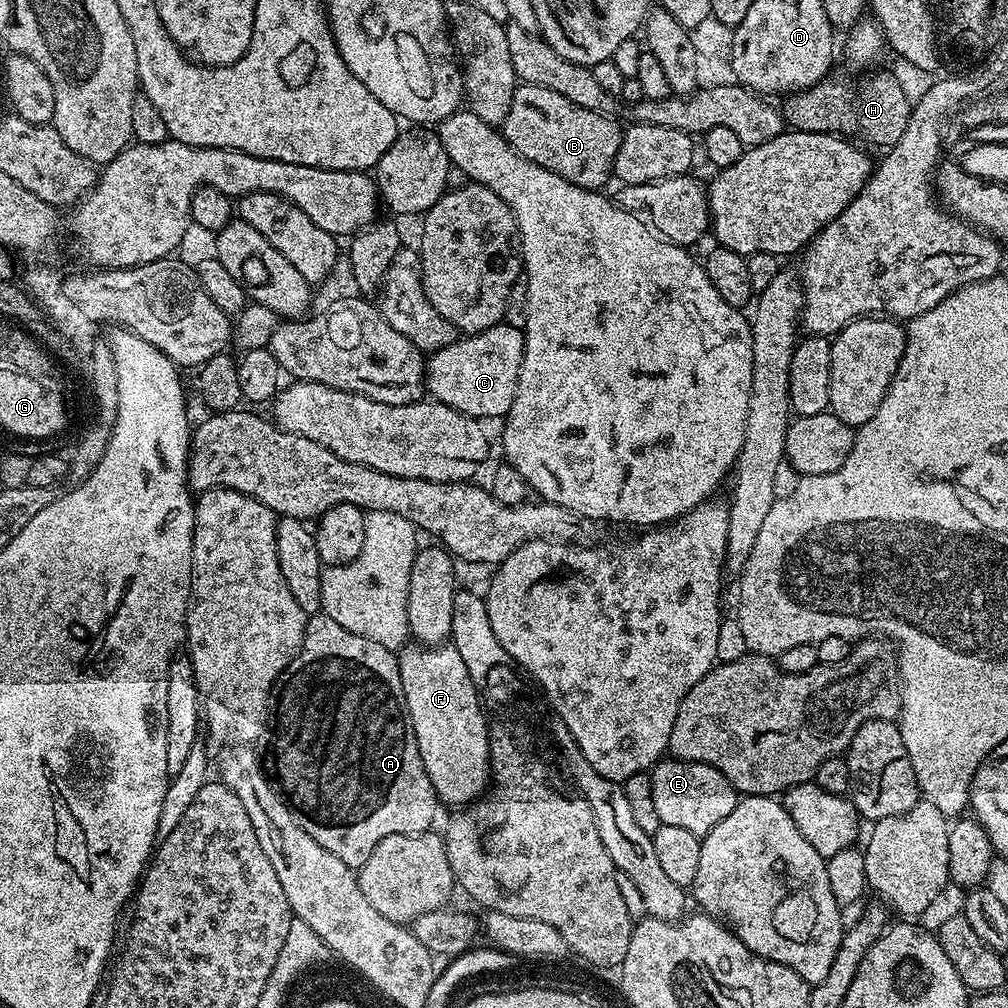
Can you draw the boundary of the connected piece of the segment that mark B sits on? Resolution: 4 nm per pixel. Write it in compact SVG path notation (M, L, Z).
M517 83L502 135L522 158L556 172L574 186L600 190L605 187L608 176L610 180L613 175L612 163L622 135L621 125L616 125L612 118L603 112L574 106L570 98L562 98L555 90L546 90L546 86Z

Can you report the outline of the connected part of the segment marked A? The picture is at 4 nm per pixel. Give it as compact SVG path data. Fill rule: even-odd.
M312 614L307 617L302 646L278 681L278 691L274 696L274 719L267 733L267 740L268 753L263 753L262 767L268 779L272 781L272 787L279 792L288 809L294 814L298 826L302 826L302 830L306 830L306 834L310 834L310 838L314 838L318 846L326 846L326 850L330 850L334 858L342 858L342 862L346 862L352 869L359 869L360 865L366 862L366 858L374 854L374 846L378 846L378 842L382 842L386 834L426 832L435 825L432 823L436 820L436 808L438 809L436 791L422 766L418 742L412 729L412 719L408 717L397 653L378 642L370 642L370 638L362 638L362 634L346 630L346 626L338 626L334 618L323 614Z

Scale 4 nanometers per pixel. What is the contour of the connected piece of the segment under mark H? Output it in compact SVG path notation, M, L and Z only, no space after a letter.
M880 72L877 76L869 78L865 84L856 85L854 81L847 80L844 76L829 75L827 78L819 80L814 86L803 88L800 92L791 93L788 100L782 104L784 122L789 129L798 132L830 132L833 134L852 134L857 132L860 136L865 136L872 144L877 144L880 150L887 150L902 138L902 133L906 131L906 124L910 122L913 101L908 100L908 92L891 76L888 72Z

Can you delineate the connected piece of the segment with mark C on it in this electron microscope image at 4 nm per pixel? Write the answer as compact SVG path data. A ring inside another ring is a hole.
M501 322L481 332L465 335L427 357L427 395L435 403L450 406L469 418L503 418L508 415L516 397L523 357L523 331L509 324Z

